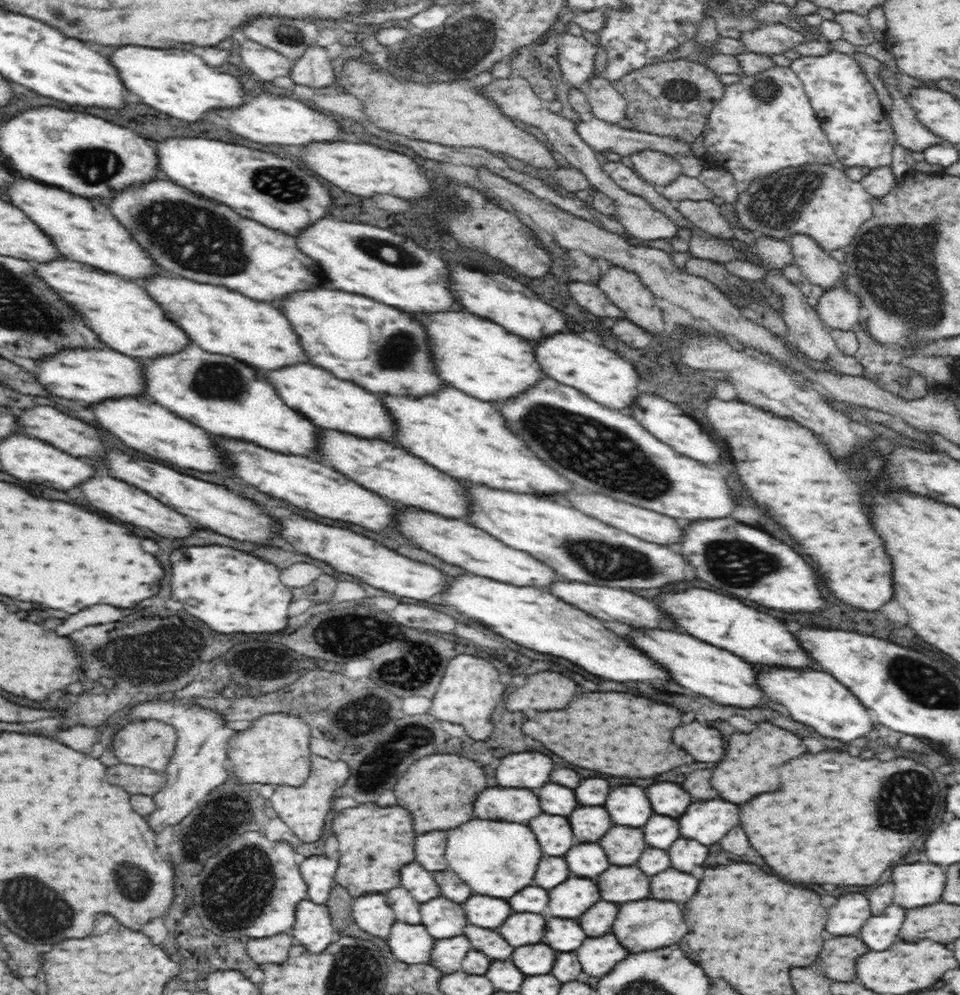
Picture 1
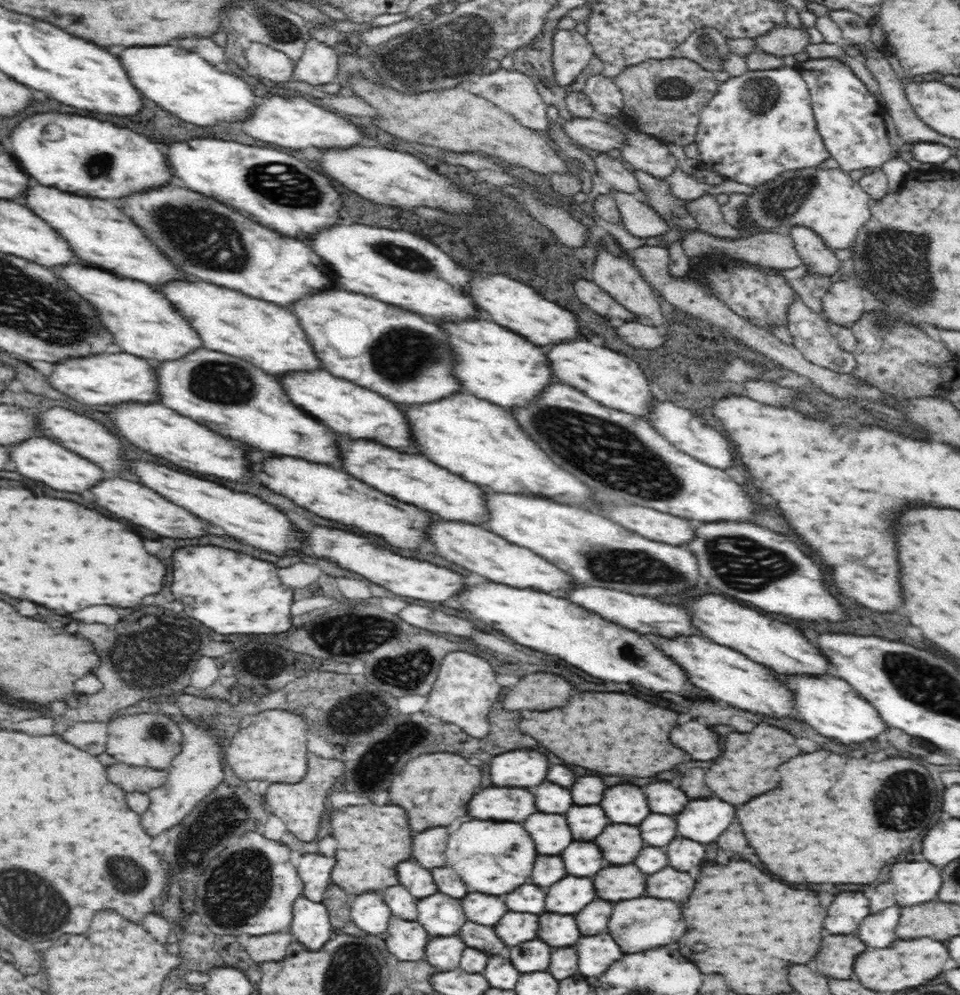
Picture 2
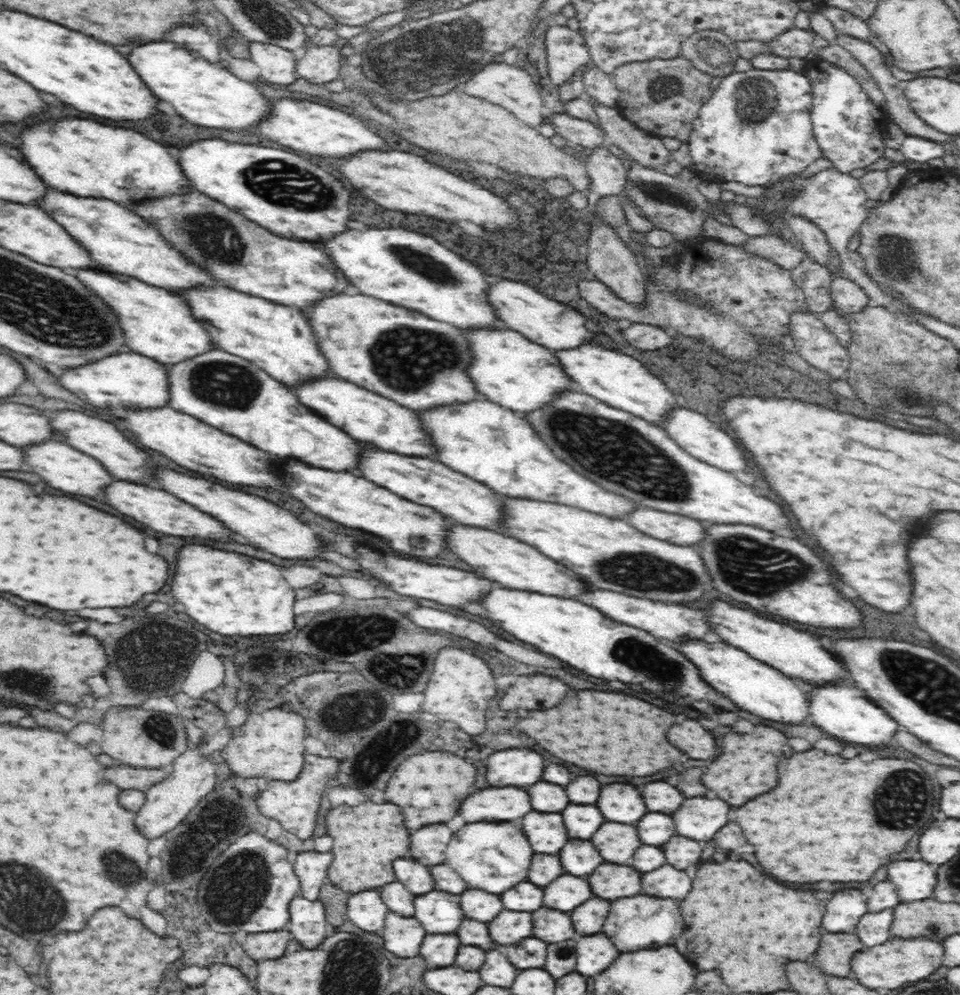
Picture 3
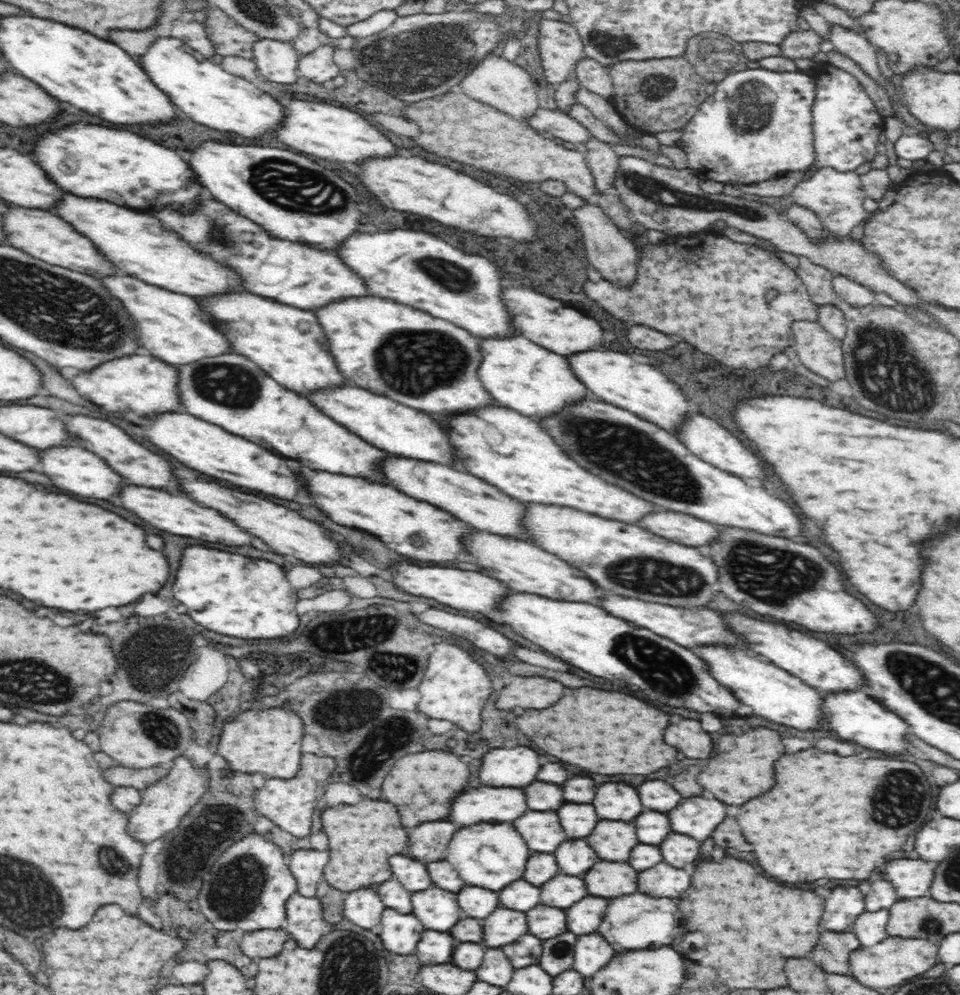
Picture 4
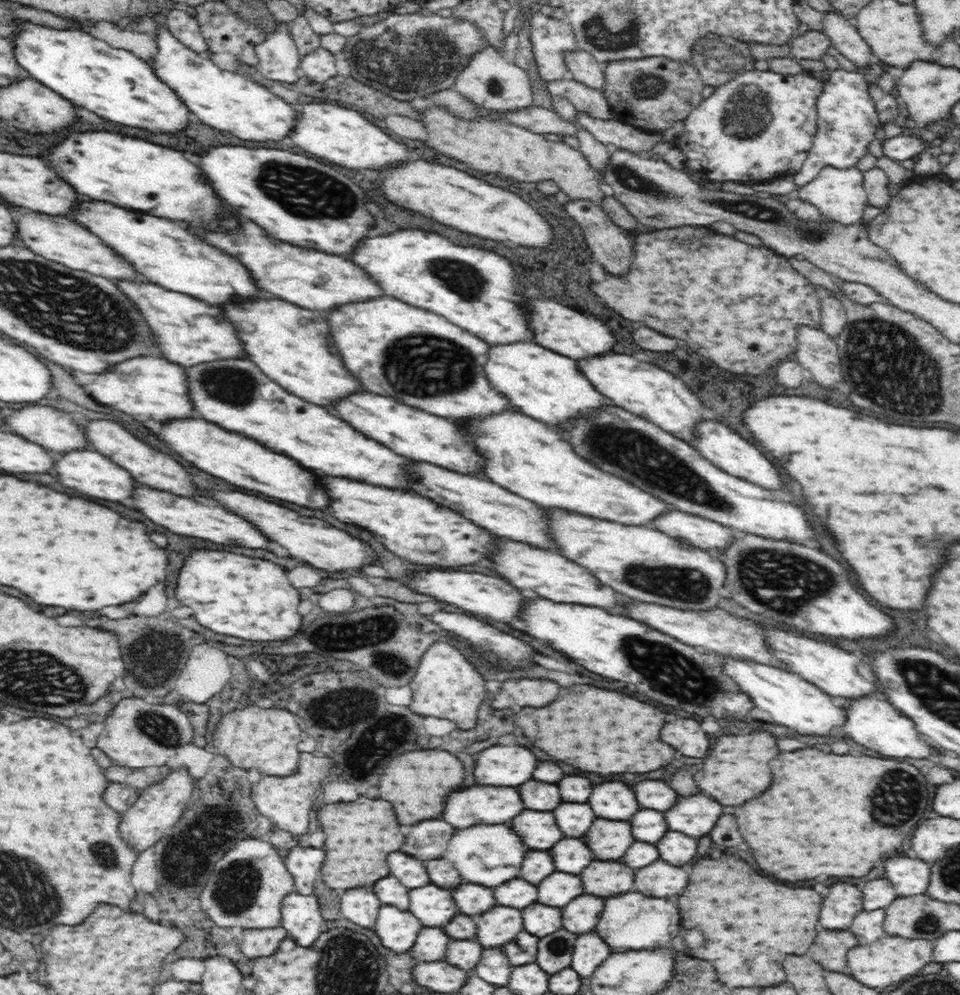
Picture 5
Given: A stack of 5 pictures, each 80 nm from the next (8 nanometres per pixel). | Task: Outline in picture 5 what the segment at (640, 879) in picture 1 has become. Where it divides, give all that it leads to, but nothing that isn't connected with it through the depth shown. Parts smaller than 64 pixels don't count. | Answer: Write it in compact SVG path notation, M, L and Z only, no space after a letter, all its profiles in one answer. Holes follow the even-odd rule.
M592 862L579 876L584 882L586 894L594 896L618 896L634 890L634 870L620 862Z

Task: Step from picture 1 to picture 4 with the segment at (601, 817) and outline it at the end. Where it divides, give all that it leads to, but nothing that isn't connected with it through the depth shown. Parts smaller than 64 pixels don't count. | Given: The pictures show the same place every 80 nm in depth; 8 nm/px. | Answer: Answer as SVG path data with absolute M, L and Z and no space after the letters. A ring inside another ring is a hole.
M564 804L558 810L562 818L562 828L572 838L586 838L598 824L598 814L592 804Z

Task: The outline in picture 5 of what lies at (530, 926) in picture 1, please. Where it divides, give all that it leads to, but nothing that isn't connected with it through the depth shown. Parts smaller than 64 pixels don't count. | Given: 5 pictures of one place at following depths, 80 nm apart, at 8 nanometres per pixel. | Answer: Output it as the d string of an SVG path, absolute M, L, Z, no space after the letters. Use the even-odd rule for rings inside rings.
M494 906L486 916L476 916L476 939L485 949L500 947L512 941L524 930L522 911L506 906Z

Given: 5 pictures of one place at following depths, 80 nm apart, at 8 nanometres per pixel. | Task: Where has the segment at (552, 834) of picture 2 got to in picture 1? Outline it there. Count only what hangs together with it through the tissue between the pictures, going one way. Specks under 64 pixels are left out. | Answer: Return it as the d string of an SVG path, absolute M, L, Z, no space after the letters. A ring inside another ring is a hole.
M542 814L528 822L546 857L564 857L574 846L574 834L570 820L564 816Z

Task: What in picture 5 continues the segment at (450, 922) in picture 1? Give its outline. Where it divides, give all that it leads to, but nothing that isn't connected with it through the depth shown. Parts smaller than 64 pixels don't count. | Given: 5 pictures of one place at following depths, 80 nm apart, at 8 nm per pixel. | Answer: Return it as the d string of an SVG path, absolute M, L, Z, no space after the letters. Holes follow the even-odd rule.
M434 884L409 890L409 903L409 911L423 927L443 929L462 913L454 902L452 891Z

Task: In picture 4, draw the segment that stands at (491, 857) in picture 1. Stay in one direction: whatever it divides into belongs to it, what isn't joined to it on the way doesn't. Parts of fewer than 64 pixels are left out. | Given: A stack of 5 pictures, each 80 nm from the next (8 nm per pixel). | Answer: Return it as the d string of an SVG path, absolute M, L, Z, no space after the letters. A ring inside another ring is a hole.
M476 824L454 834L446 850L446 860L468 886L500 892L512 882L522 880L531 849L510 824Z

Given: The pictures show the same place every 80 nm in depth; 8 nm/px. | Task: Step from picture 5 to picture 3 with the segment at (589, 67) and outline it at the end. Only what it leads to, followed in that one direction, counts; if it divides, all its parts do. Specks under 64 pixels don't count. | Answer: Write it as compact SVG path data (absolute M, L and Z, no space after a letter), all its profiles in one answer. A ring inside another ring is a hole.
M597 66L584 72L584 95L595 104L608 109L620 106L620 89L616 86L612 75L604 74Z

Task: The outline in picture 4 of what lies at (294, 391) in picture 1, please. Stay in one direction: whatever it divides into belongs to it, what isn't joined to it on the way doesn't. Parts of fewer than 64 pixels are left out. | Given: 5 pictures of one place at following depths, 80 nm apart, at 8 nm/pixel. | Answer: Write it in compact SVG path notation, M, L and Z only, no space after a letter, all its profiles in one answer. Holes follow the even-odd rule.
M332 386L332 388L318 388L306 396L306 400L322 410L328 418L336 424L344 426L364 442L396 456L430 460L430 462L446 462L446 442L442 442L442 434L438 434L438 426L430 422L430 416L418 410L410 410L390 398L372 394L358 386Z

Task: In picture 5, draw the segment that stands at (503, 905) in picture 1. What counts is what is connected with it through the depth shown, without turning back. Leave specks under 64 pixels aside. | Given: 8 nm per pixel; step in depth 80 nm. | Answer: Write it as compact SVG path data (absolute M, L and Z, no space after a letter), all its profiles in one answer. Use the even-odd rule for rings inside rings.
M463 882L452 894L458 908L468 916L482 916L499 905L494 898L494 889L482 888L480 885Z

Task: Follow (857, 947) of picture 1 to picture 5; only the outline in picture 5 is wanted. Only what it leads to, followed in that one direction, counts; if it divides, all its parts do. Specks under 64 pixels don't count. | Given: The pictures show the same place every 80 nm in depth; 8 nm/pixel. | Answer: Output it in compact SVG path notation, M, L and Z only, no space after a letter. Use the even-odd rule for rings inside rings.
M822 930L814 946L810 948L812 958L824 966L828 972L844 972L846 970L846 954L850 948L858 946L858 940L852 932L834 932Z

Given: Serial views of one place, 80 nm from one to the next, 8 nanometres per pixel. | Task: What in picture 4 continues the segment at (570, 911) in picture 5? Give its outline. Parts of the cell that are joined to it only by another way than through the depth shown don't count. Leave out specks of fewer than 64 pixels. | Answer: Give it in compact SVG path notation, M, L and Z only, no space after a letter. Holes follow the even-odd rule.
M590 896L578 902L578 906L566 909L569 931L577 936L596 933L606 914L606 906L608 902L604 898Z

